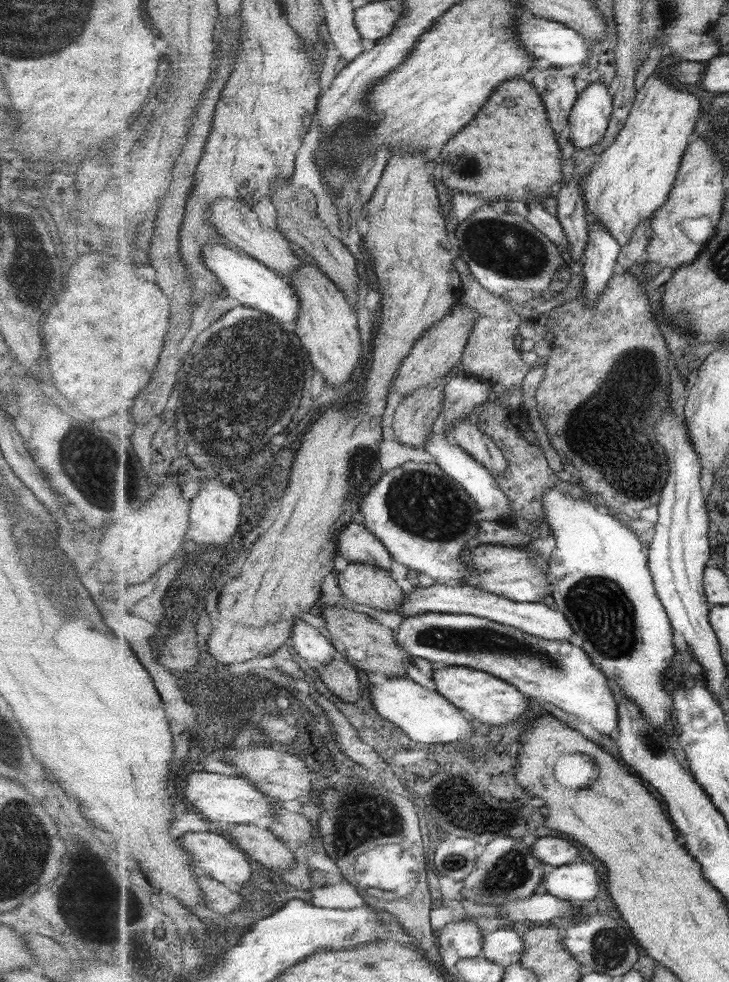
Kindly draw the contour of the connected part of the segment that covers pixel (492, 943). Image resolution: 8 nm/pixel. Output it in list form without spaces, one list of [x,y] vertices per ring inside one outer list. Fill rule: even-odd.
[[[497,929],[484,938],[483,957],[501,966],[520,963],[526,952],[526,941],[513,929]]]

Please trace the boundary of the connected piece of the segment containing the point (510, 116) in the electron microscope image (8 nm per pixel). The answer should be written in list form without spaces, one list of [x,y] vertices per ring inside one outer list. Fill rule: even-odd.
[[[519,76],[517,78],[513,78],[512,80],[508,80],[508,82],[503,82],[500,84],[501,88],[499,90],[495,90],[492,94],[495,96],[491,96],[489,100],[487,100],[487,108],[482,108],[476,117],[477,120],[473,121],[473,124],[469,124],[455,140],[451,140],[451,144],[447,144],[447,146],[442,146],[441,157],[439,161],[443,166],[443,182],[454,190],[458,192],[479,192],[479,196],[481,198],[487,198],[489,203],[494,203],[497,200],[505,201],[508,204],[513,200],[522,201],[526,206],[528,206],[533,200],[543,200],[548,198],[553,194],[553,186],[555,184],[559,184],[563,178],[567,176],[563,173],[563,152],[561,152],[561,146],[559,146],[559,142],[557,142],[558,134],[554,131],[552,127],[551,121],[549,120],[547,107],[545,101],[542,99],[541,93],[538,91],[538,88],[535,88],[535,85],[531,82],[527,82],[527,80],[523,76]]]

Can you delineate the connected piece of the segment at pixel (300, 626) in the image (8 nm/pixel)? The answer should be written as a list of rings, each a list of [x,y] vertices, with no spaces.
[[[303,618],[295,622],[291,646],[306,662],[316,666],[329,664],[339,655],[331,638]]]

